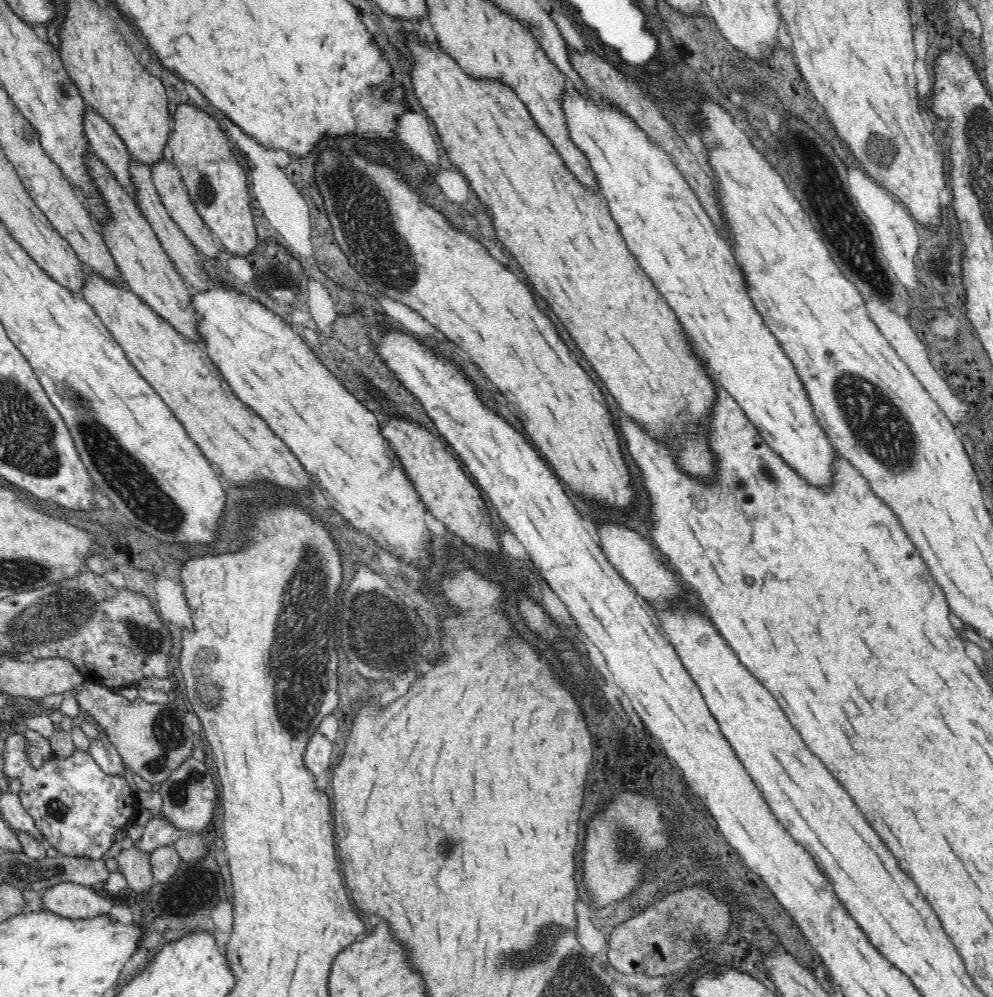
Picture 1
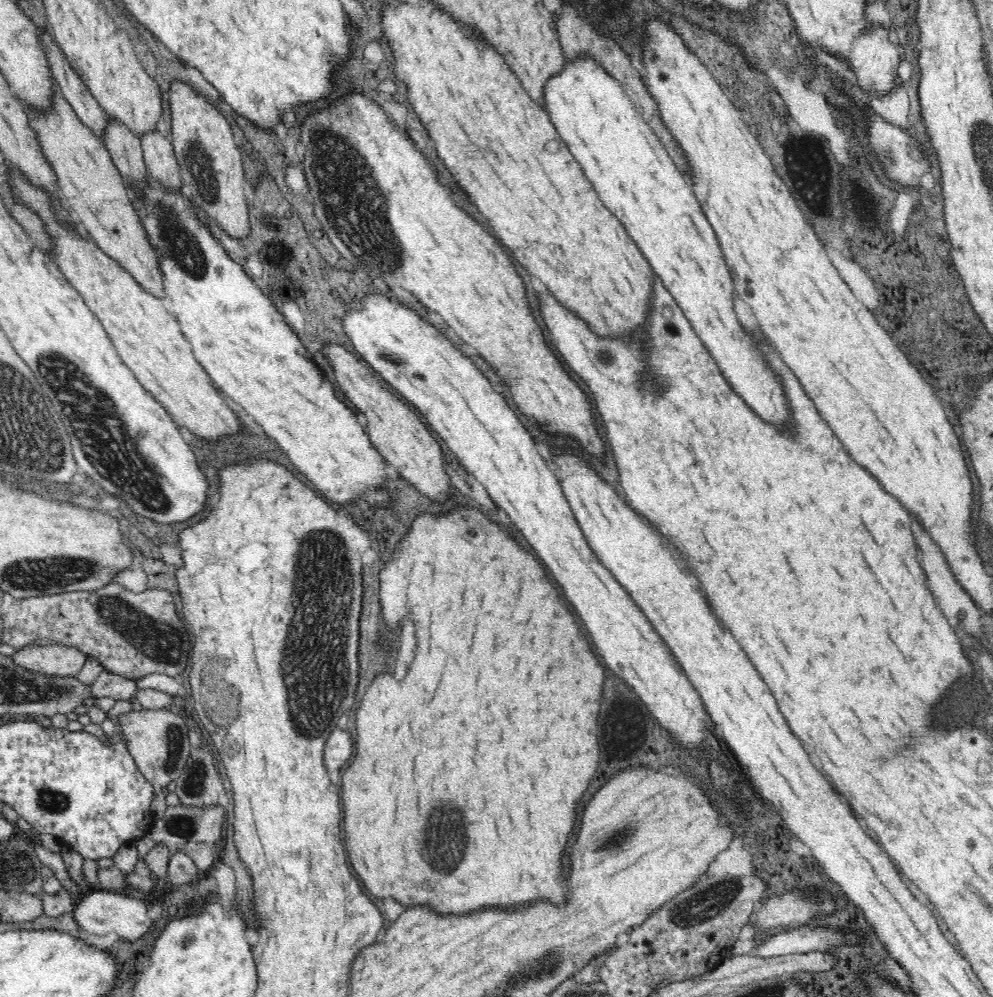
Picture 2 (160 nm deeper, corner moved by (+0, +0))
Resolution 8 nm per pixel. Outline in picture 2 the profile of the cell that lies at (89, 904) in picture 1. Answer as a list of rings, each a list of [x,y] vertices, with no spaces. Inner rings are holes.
[[[99,888],[91,889],[86,892],[80,900],[73,902],[70,914],[74,921],[82,927],[84,932],[96,936],[106,936],[106,934],[116,934],[122,940],[134,942],[142,938],[146,932],[150,932],[154,919],[148,916],[148,907],[140,899],[121,896],[118,892],[101,890]]]

